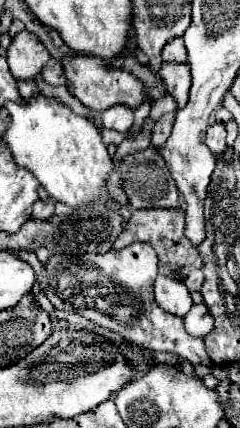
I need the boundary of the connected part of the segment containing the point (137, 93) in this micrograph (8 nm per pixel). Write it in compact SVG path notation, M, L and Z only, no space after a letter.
M78 54L78 56L66 56L62 58L62 68L64 68L64 76L66 76L66 88L70 94L74 94L84 106L94 108L94 110L106 110L114 104L126 104L136 108L144 98L144 86L138 78L134 78L130 72L122 70L122 68L114 68L114 66L106 66L104 60L96 58L96 56L86 56L86 54Z

